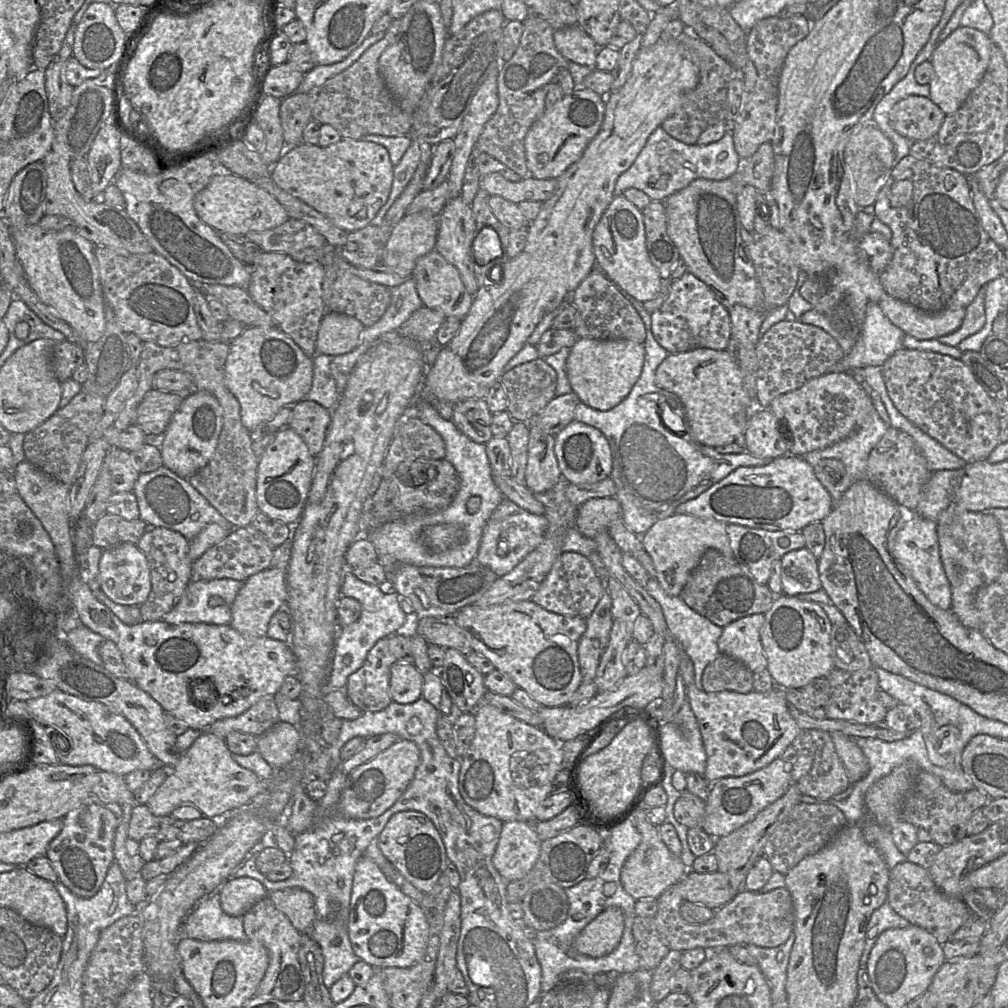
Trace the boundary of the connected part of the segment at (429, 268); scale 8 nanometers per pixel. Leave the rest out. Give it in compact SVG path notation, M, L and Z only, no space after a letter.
M436 249L416 261L412 279L416 283L417 293L423 306L441 311L446 318L455 317L462 320L468 314L474 297L467 291L458 270L442 257Z

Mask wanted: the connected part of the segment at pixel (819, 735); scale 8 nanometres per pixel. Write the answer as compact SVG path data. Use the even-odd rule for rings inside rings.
M801 730L792 746L812 758L810 771L796 782L801 794L829 800L850 786L845 766L829 732Z

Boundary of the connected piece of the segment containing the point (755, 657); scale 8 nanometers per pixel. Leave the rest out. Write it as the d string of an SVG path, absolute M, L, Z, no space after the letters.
M752 614L724 626L717 642L720 654L741 662L752 673L767 668L760 638L764 621L764 614Z

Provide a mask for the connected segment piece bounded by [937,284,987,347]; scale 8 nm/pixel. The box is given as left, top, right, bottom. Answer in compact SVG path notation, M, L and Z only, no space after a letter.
M983 285L975 299L966 307L965 317L961 326L954 332L937 338L941 343L958 347L965 338L980 331L986 323L984 308L986 285Z

